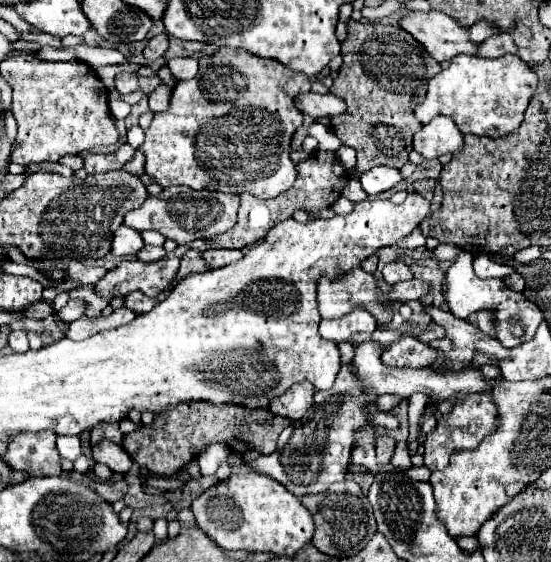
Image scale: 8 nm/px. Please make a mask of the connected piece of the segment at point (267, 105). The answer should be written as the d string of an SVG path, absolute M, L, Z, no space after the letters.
M222 47L214 55L200 59L200 73L194 79L178 81L172 89L170 109L154 115L142 151L146 155L146 173L162 187L186 185L222 193L250 193L258 199L274 199L294 185L298 175L290 159L290 143L304 115L296 109L294 97L310 91L310 79L286 69L280 61L260 59L244 49Z

